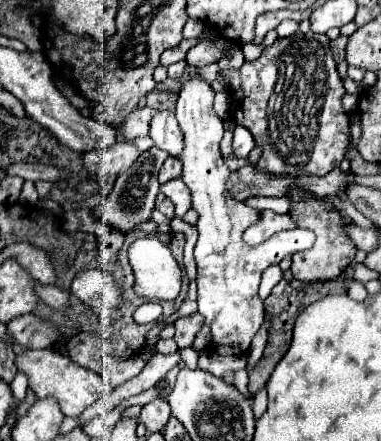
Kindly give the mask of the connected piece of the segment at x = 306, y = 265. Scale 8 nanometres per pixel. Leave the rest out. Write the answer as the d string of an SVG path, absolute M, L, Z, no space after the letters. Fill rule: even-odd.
M299 183L291 185L287 191L287 197L291 201L291 209L289 215L295 221L297 227L303 229L311 229L315 233L315 245L307 251L295 253L293 255L293 263L291 263L291 271L293 277L299 281L321 281L321 279L331 279L331 277L339 277L343 273L343 269L355 259L357 247L353 245L353 241L347 237L343 225L351 223L347 217L343 219L343 215L337 211L337 207L329 201L323 201L321 197L313 195L311 191L305 191ZM317 199L317 201L311 201ZM305 201L305 203L301 203Z

